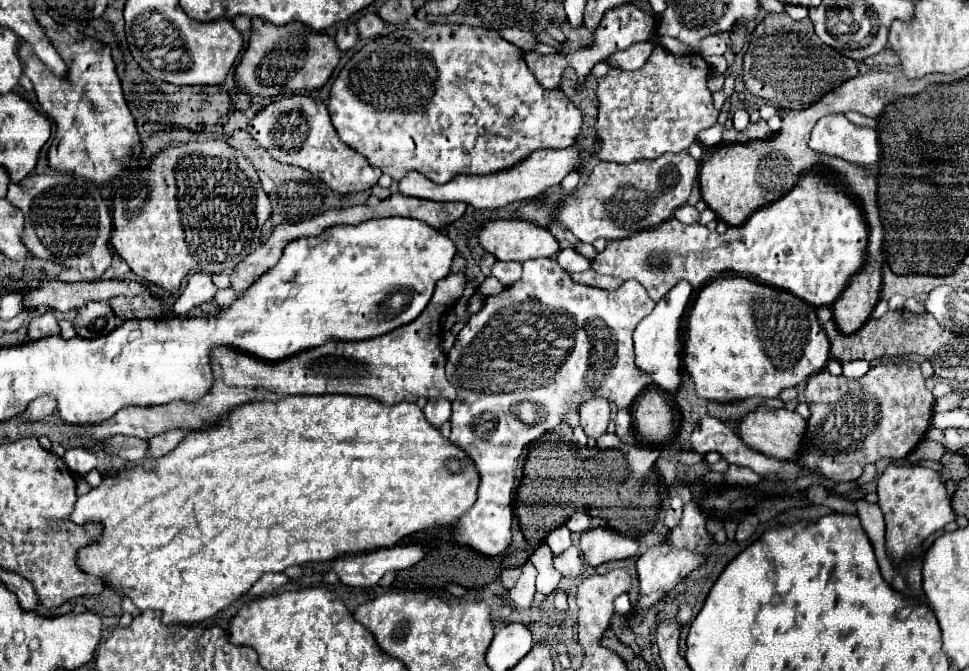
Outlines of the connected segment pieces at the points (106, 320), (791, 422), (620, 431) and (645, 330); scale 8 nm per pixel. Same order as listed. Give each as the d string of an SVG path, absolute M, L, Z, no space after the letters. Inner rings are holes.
M88 302L76 312L74 330L82 338L100 338L116 328L114 312L106 302Z
M758 408L756 412L748 412L742 420L740 420L740 428L738 434L742 436L742 440L752 446L754 450L788 462L794 460L794 454L798 454L800 446L802 446L802 434L806 432L806 420L798 414L798 412L790 412L786 408Z
M628 410L616 412L616 436L622 440L632 430L632 414Z
M678 282L658 304L656 308L636 326L634 330L634 348L636 348L636 366L648 374L650 384L658 386L664 392L674 394L682 382L682 318L692 298L690 282Z

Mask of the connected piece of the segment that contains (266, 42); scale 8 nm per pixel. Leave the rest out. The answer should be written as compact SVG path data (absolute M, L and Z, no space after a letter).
M252 18L248 48L234 72L236 84L252 98L276 98L302 90L322 88L340 60L336 42L322 32L314 32L302 22L276 26L262 18Z

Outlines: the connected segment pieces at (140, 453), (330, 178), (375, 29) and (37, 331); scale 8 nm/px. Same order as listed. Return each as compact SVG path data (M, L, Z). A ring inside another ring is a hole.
M116 434L116 436L104 440L104 452L106 454L116 454L122 460L142 462L146 458L146 448L148 448L146 440L132 438L132 436L122 436L122 434Z
M284 96L282 100L266 106L252 118L250 134L264 150L272 154L272 158L312 172L338 194L370 190L382 176L382 172L372 168L362 154L340 142L330 122L328 108L310 96Z
M364 14L360 20L358 20L358 34L360 38L376 38L384 32L384 22L378 14Z
M44 312L36 318L32 318L32 322L28 324L28 338L30 340L40 340L40 338L54 336L54 334L60 334L60 328L58 328L58 320L52 312Z

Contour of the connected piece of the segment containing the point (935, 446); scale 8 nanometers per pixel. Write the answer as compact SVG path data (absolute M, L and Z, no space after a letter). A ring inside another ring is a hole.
M924 438L910 454L908 454L908 462L918 464L920 460L934 460L934 462L942 462L942 454L944 454L944 446L940 446L938 442L932 442L928 438Z

